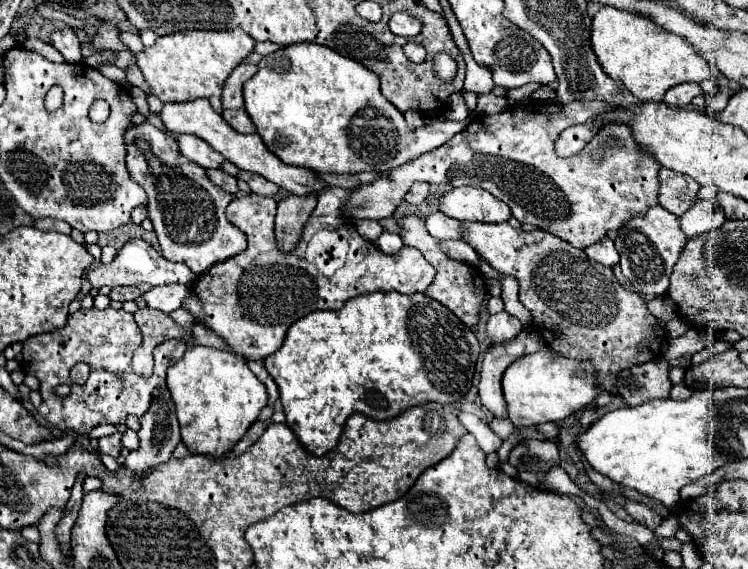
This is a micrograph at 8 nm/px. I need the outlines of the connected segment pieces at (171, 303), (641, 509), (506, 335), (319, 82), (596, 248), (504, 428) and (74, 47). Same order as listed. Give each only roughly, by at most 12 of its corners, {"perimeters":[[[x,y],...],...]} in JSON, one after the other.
{"perimeters":[[[184,284],[156,286],[144,294],[150,308],[174,312],[188,296]],[[626,500],[626,512],[634,522],[656,530],[662,524],[652,508]],[[504,312],[486,324],[492,342],[508,342],[522,330],[516,316]],[[320,44],[264,56],[246,112],[286,164],[390,172],[462,132],[408,128]],[[608,236],[584,252],[604,266],[618,264],[618,252]],[[494,418],[490,428],[502,440],[516,430],[508,418]],[[72,28],[56,30],[50,44],[70,64],[82,62]]]}

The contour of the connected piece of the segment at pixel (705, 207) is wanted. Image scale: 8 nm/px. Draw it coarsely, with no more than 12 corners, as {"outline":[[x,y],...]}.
{"outline":[[696,200],[680,216],[688,238],[720,228],[716,200]]}

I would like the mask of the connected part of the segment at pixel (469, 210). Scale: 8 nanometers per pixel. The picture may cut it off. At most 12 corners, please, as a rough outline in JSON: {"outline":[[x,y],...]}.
{"outline":[[462,186],[440,198],[460,222],[506,222],[510,208],[482,188]]}

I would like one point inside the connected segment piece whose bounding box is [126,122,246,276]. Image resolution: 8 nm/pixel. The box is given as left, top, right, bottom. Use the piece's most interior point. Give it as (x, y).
(194, 231)

